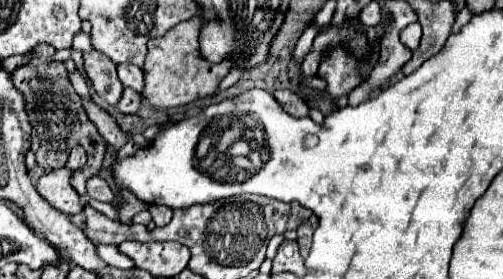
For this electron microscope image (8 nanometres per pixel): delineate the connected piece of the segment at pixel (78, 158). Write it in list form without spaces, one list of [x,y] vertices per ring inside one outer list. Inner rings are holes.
[[[75,147],[71,151],[69,161],[65,163],[65,167],[61,169],[53,169],[51,173],[43,175],[37,183],[37,191],[39,195],[55,209],[63,211],[63,213],[81,213],[83,211],[83,203],[79,193],[73,189],[71,185],[71,177],[77,169],[81,169],[87,163],[85,151],[83,147]]]

